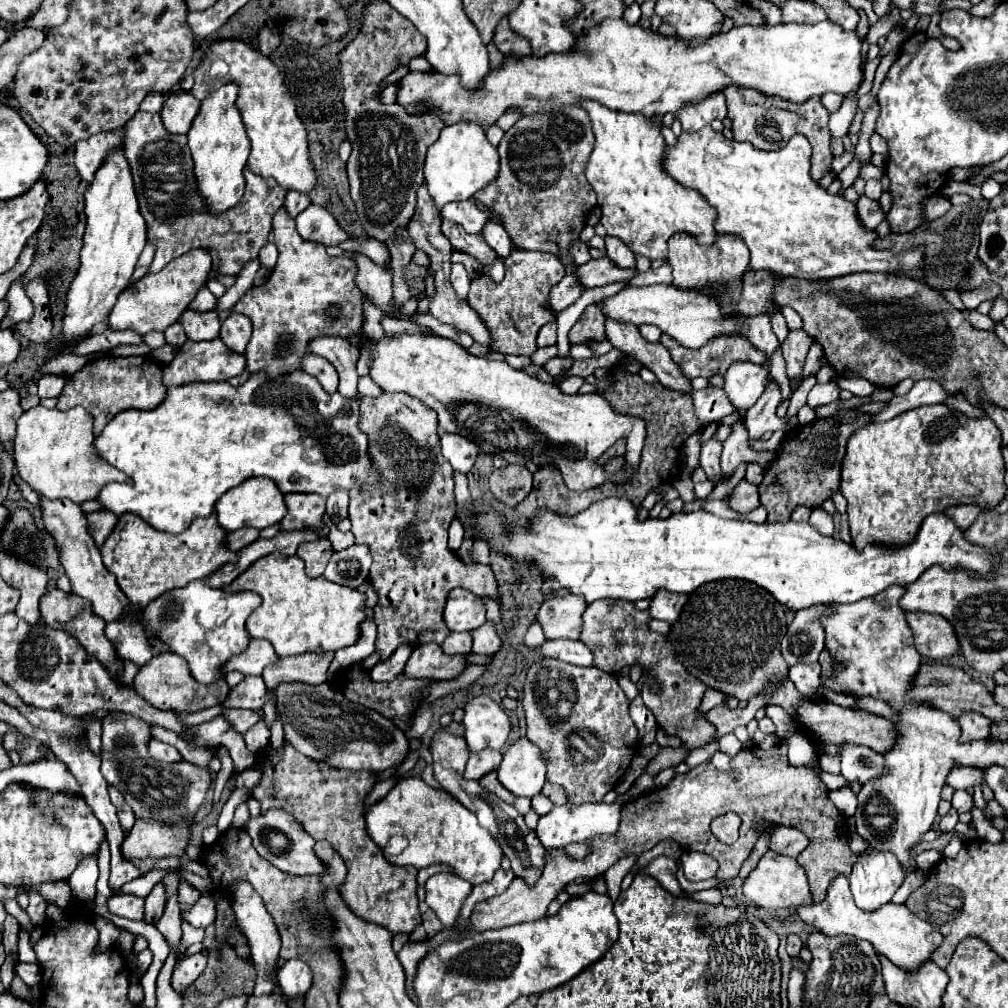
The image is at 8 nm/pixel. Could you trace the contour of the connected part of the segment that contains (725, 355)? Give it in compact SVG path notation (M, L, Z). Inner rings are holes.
M663 333L661 345L667 347L671 359L681 367L681 373L687 379L699 375L711 377L715 373L725 373L725 369L739 359L757 365L765 361L765 353L759 351L755 345L751 345L745 337L721 337L721 339L715 337L713 341L709 341L709 345L703 345L701 349L685 349Z

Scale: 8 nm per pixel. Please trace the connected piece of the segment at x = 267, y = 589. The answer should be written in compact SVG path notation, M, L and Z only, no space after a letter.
M265 555L223 589L255 591L261 595L263 603L247 619L247 631L253 639L271 641L279 657L301 655L307 651L339 651L349 647L357 641L359 623L365 619L365 593L331 583L325 577L307 577L303 561L295 555Z

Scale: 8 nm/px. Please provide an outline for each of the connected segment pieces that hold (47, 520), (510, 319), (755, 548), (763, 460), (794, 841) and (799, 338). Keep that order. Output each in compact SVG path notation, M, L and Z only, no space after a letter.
M41 497L41 517L49 533L53 533L57 545L61 545L61 565L65 569L65 575L71 579L71 593L91 601L93 611L105 619L115 621L121 615L121 609L129 603L127 597L121 593L117 581L113 579L113 573L109 573L101 561L101 553L93 541L93 537L87 531L87 521L81 511L81 507L69 499L55 499L49 501Z
M513 249L509 259L505 261L505 277L503 281L493 281L489 275L481 273L471 281L467 301L481 315L485 325L489 325L493 337L493 351L507 353L515 351L517 355L531 355L537 349L537 333L539 329L555 321L555 313L549 307L549 291L553 285L561 281L565 275L565 267L551 253L541 251L523 251Z
M609 497L593 503L589 509L577 513L575 517L559 517L541 509L537 519L527 525L527 529L513 529L511 535L503 529L503 519L493 515L491 507L475 507L475 515L479 511L487 511L483 525L477 525L477 537L493 537L493 549L515 557L519 561L535 561L545 577L557 577L561 587L567 587L575 595L585 595L587 603L595 599L649 599L657 589L667 589L673 593L691 593L703 583L717 579L745 579L767 589L779 603L787 605L791 611L799 611L819 603L853 603L863 597L871 597L887 589L889 585L909 585L931 565L939 565L945 571L967 569L977 573L979 577L995 575L993 561L1001 555L997 547L983 547L965 537L965 531L955 525L945 513L931 513L923 519L915 539L907 545L883 545L869 543L863 551L855 549L851 543L845 543L835 537L821 535L809 523L751 523L751 521L729 521L719 519L707 511L693 513L673 513L667 519L637 519L637 509L629 499Z
M735 423L733 425L733 433L727 441L723 441L723 455L721 455L721 471L723 475L733 475L735 469L741 465L741 463L747 463L747 461L755 461L759 463L761 467L769 465L769 461L773 459L773 451L753 451L749 449L747 445L747 429L741 423Z
M769 825L769 827L765 827L765 831L767 829L773 829L769 849L773 849L781 855L799 857L801 851L805 851L807 845L809 845L809 839L805 837L805 833L801 829L783 827L783 825Z
M789 331L787 339L783 341L781 349L783 349L783 357L787 361L787 375L789 379L799 379L801 377L801 369L807 357L807 351L811 347L813 339L805 333L805 331Z

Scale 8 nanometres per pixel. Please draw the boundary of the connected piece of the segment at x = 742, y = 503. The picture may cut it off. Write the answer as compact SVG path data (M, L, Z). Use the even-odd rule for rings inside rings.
M741 479L739 485L729 495L729 507L739 513L749 513L749 511L757 509L759 507L757 487L751 485L747 479Z

